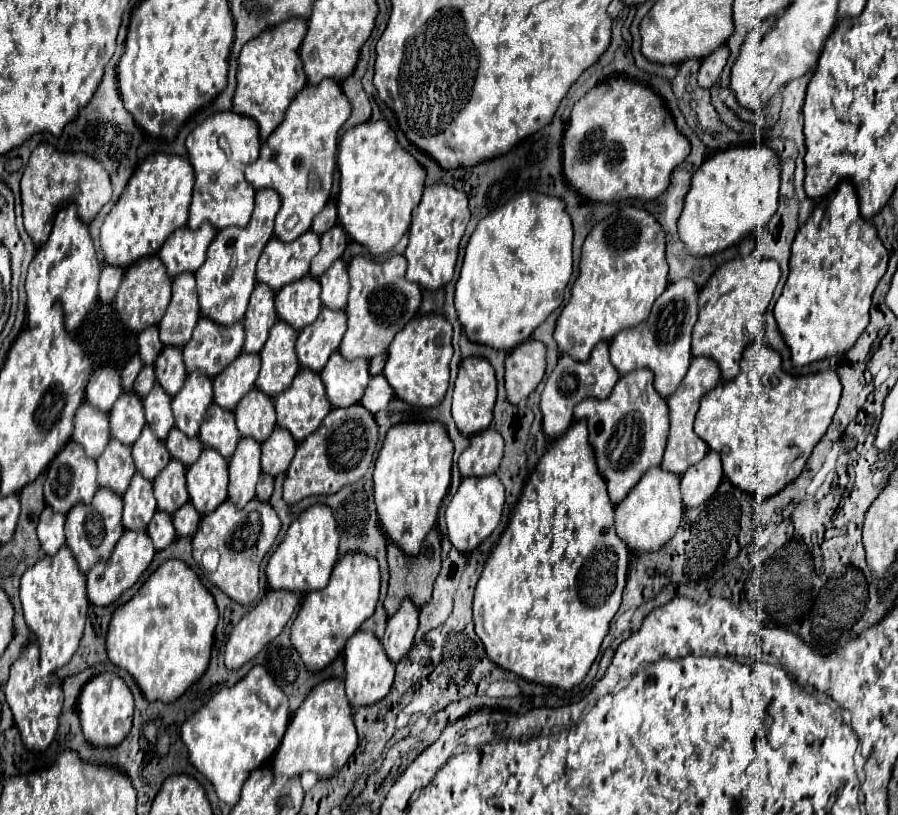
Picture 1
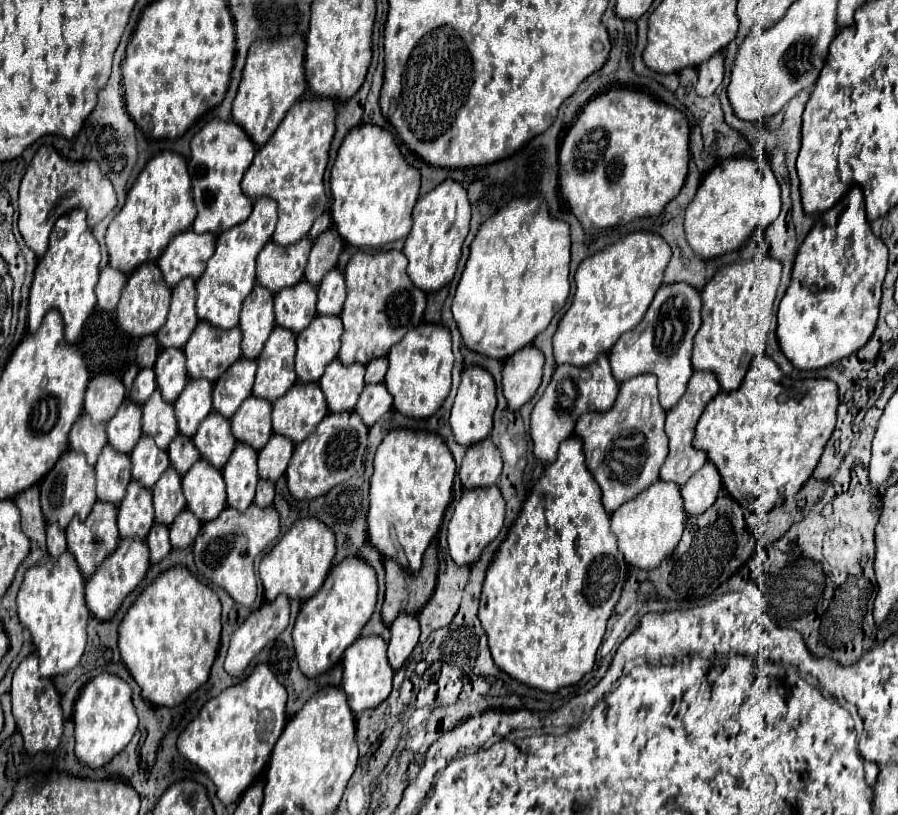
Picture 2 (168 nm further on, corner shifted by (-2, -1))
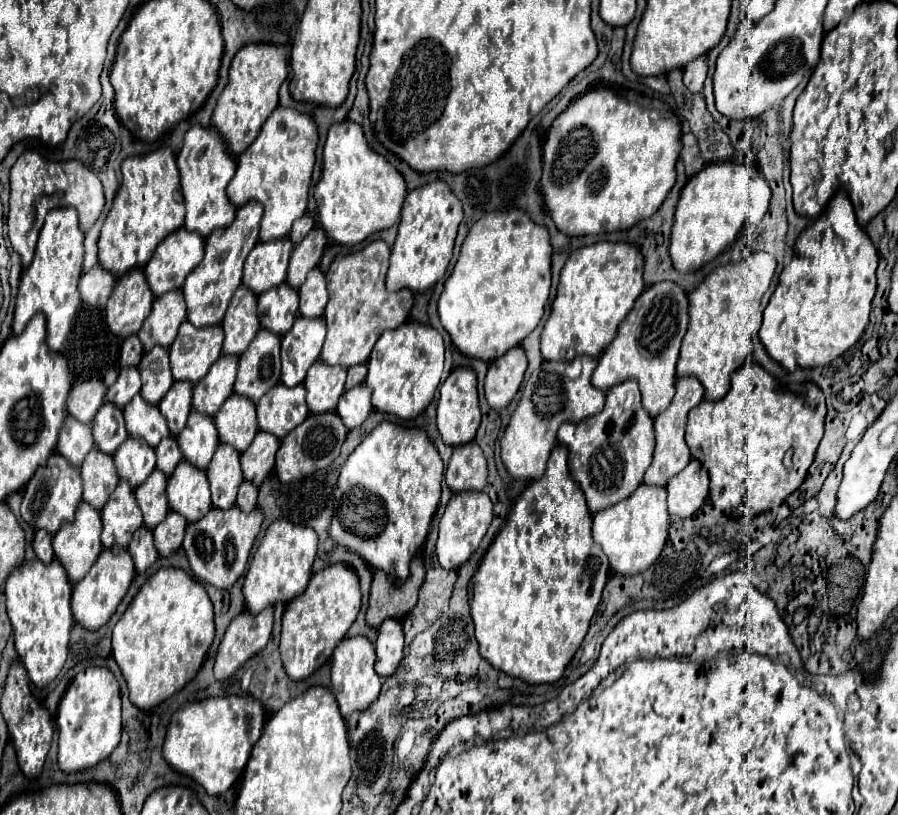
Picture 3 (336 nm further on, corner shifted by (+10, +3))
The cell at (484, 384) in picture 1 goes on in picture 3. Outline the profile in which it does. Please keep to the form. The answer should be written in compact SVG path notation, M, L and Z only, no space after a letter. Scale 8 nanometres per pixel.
M453 369L447 381L441 387L441 397L437 405L437 427L441 433L441 439L447 445L463 445L473 441L477 427L481 423L481 411L479 411L479 401L477 401L477 375L471 369Z

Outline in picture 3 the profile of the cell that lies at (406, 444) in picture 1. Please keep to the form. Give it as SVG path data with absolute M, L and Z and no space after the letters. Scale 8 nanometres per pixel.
M383 421L355 447L339 469L337 489L333 493L333 517L327 533L335 545L357 553L373 569L385 571L389 581L401 583L409 575L413 555L425 543L429 533L431 519L441 499L441 481L443 461L427 433L423 429L405 429L397 427L397 423Z

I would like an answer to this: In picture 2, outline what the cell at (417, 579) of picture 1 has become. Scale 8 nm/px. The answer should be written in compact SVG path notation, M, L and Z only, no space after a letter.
M431 541L423 555L423 567L417 575L405 573L391 557L385 557L387 591L383 603L383 623L391 625L401 609L417 613L433 595L437 583L437 543Z

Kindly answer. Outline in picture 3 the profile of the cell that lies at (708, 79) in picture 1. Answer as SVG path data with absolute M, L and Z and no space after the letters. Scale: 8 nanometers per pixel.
M701 55L683 67L683 83L691 93L701 93L707 77L707 57Z

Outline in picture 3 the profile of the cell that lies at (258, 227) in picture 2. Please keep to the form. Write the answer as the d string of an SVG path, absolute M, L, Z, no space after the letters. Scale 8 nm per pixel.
M247 203L237 209L235 221L227 229L217 229L205 239L205 257L193 273L185 279L183 295L187 301L187 321L191 321L197 327L209 327L219 325L221 317L225 315L225 309L229 305L231 295L241 285L243 277L243 263L249 255L249 251L259 241L259 221L261 221L261 205Z

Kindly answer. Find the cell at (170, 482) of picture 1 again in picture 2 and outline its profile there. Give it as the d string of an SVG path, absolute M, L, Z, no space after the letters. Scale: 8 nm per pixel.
M169 467L153 487L155 521L171 525L173 519L185 509L185 497L181 489L181 475Z

